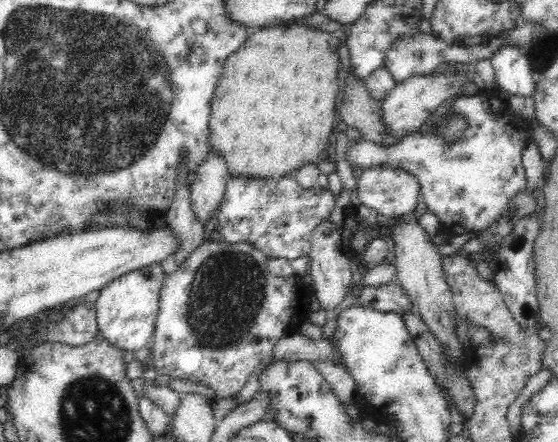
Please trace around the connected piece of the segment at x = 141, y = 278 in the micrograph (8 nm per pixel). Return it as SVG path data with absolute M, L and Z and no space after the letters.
M160 263L132 270L109 282L102 290L95 302L96 322L98 332L102 333L108 342L125 352L126 350L142 350L148 346L155 329L157 314L159 312L158 290L162 283L162 268Z

